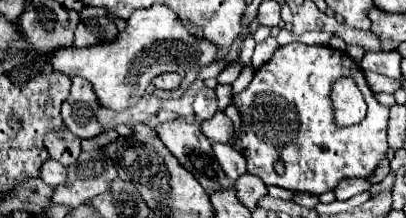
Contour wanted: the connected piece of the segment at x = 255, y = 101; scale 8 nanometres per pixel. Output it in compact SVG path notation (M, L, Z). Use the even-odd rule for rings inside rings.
M290 43L284 47L278 47L274 57L264 63L256 73L252 83L234 97L234 105L242 117L242 129L240 129L240 141L246 149L246 161L248 171L264 181L264 185L276 185L290 189L294 193L312 193L322 195L326 191L334 191L336 185L342 179L370 179L370 175L376 171L382 159L386 159L388 143L386 143L386 125L388 125L388 107L380 105L370 91L366 77L356 65L348 53L332 49L332 47L316 47L316 45L304 45L304 43ZM350 77L356 81L358 89L364 93L364 99L368 103L368 113L364 117L364 123L356 123L350 127L338 127L334 121L334 107L332 107L332 85L334 81ZM276 163L284 165L284 173L276 173Z

